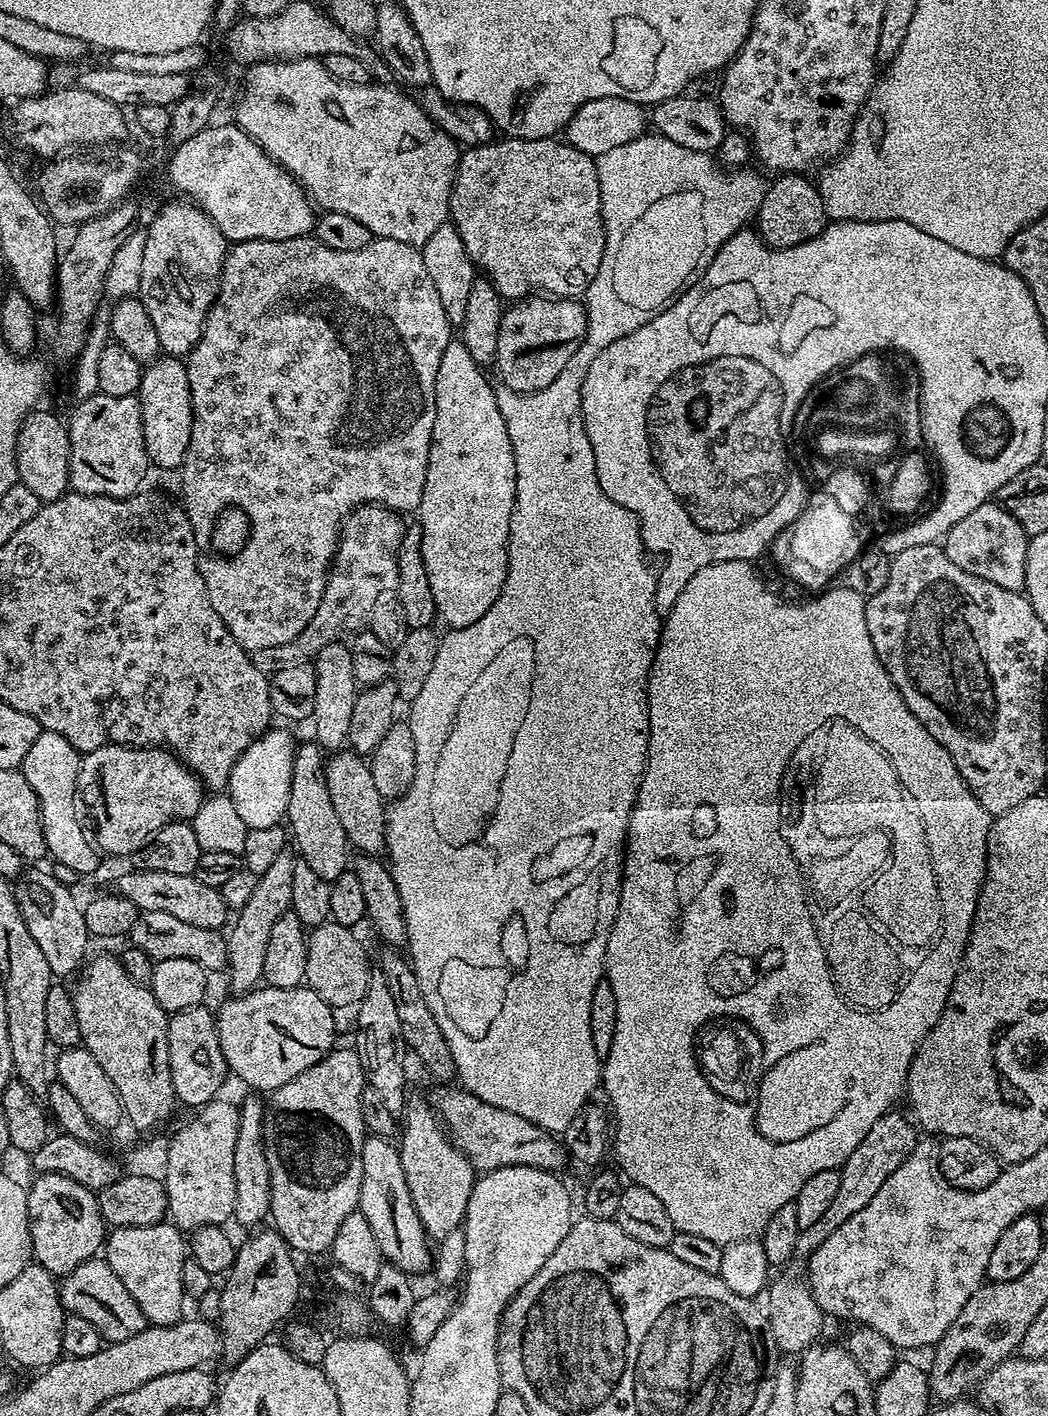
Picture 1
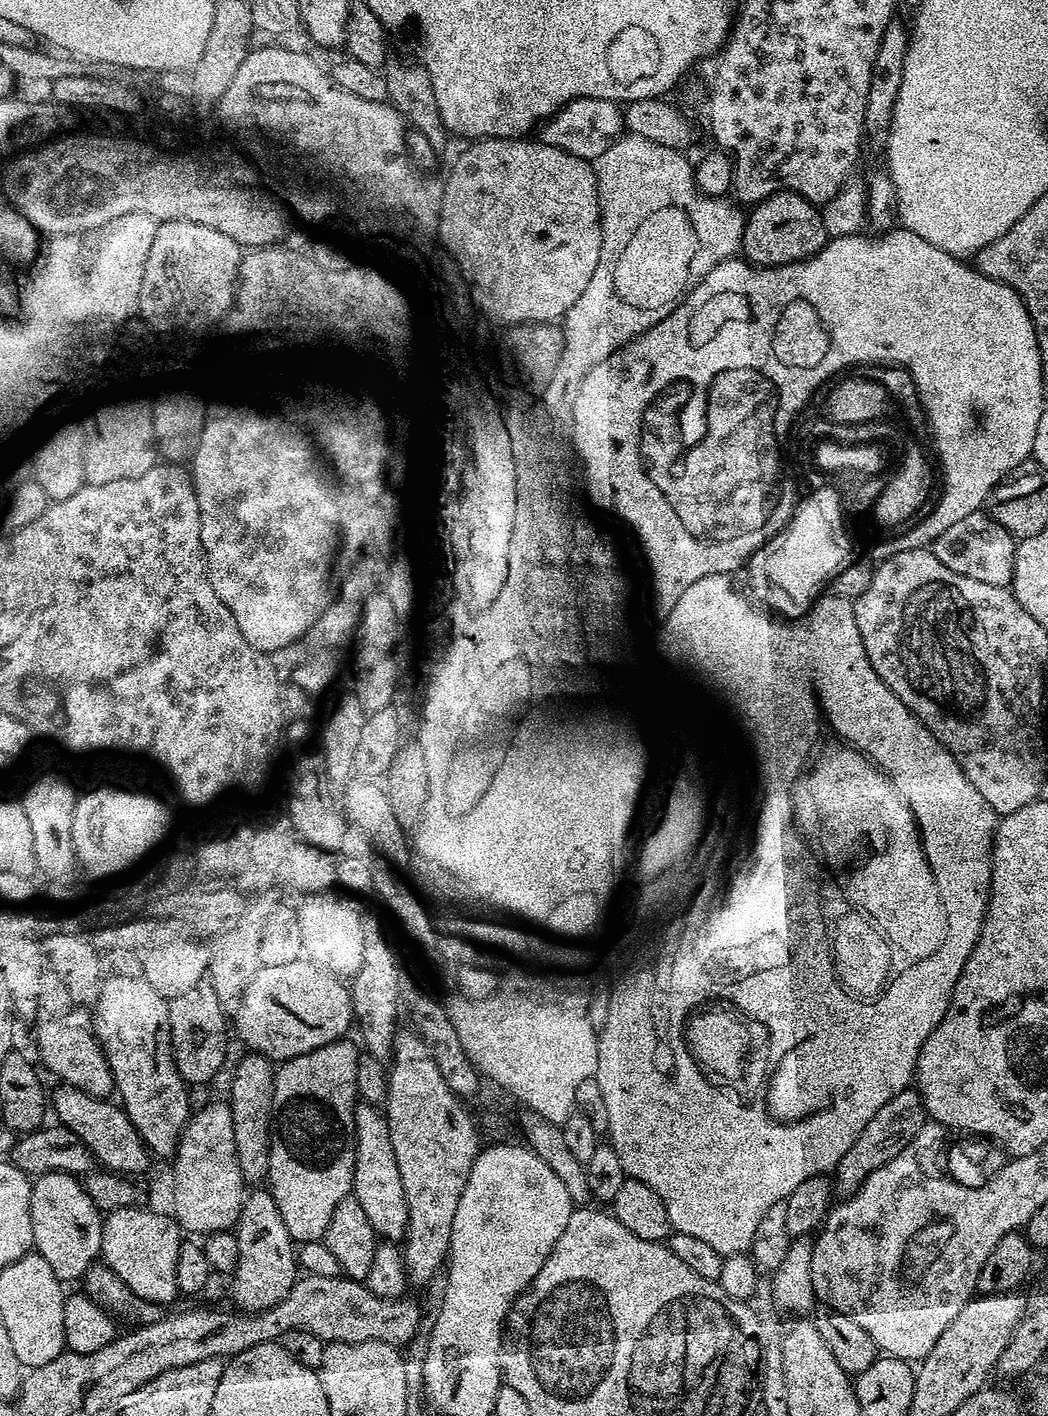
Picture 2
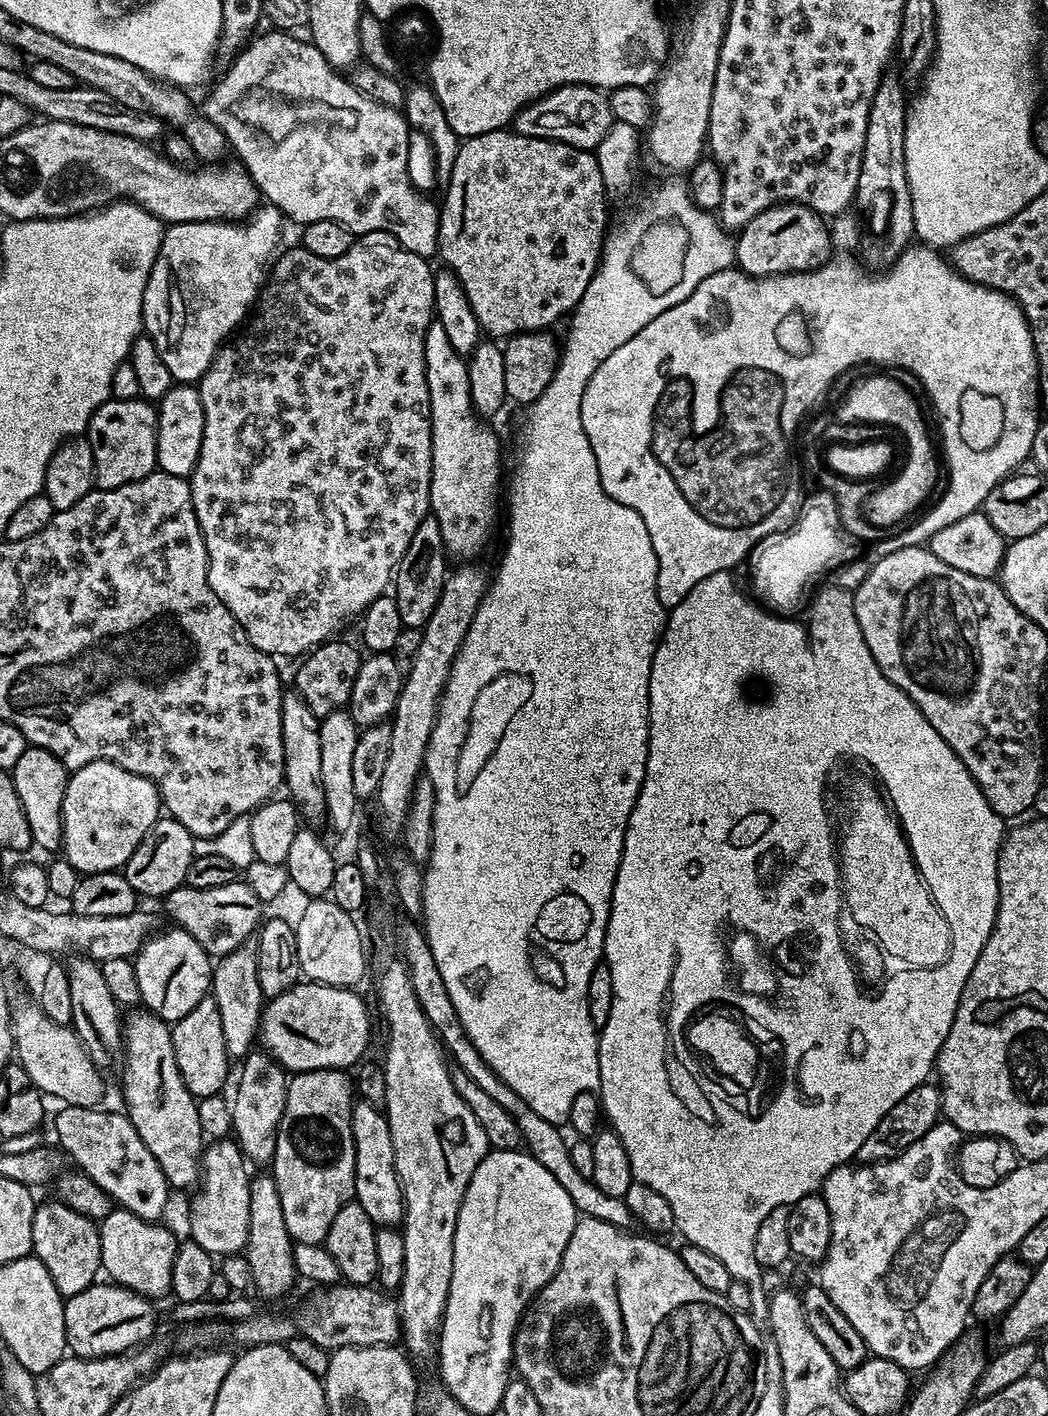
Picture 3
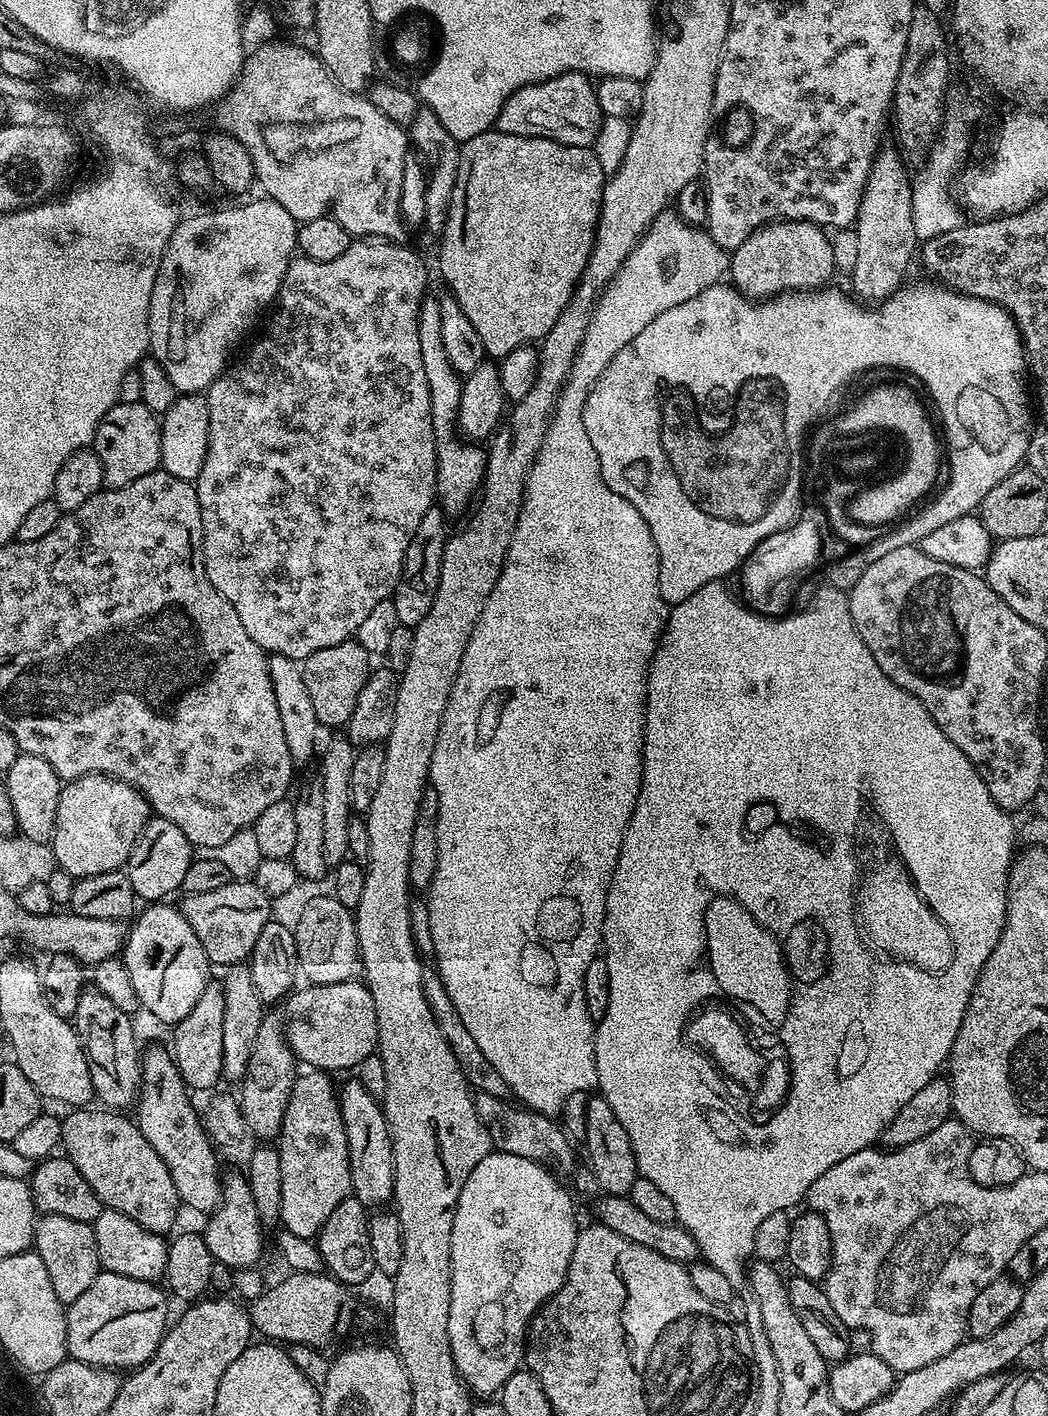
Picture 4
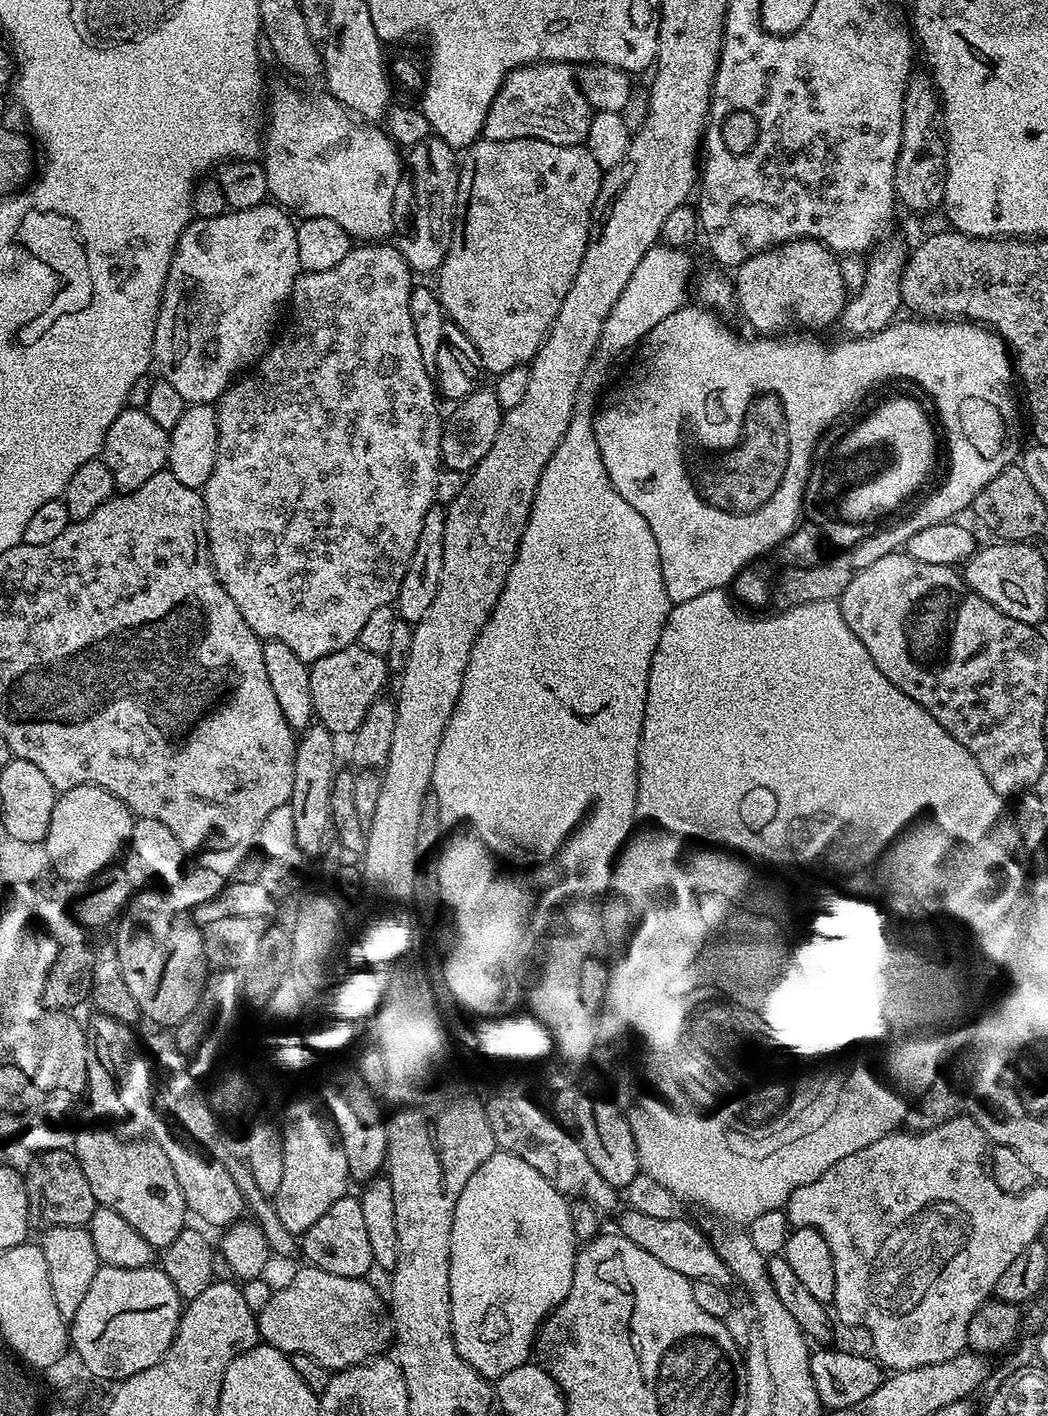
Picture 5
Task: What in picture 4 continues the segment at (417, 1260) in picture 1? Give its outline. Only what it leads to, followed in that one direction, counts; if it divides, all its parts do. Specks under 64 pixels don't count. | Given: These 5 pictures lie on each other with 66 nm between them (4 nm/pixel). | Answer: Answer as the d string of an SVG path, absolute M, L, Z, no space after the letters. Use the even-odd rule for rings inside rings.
M349 1078L338 1088L340 1113L342 1122L346 1126L346 1142L348 1143L348 1157L350 1158L350 1174L352 1175L351 1195L358 1198L365 1208L379 1209L392 1200L394 1186L394 1150L392 1149L392 1135L388 1129L388 1119L384 1116L381 1101L362 1086L362 1082Z

